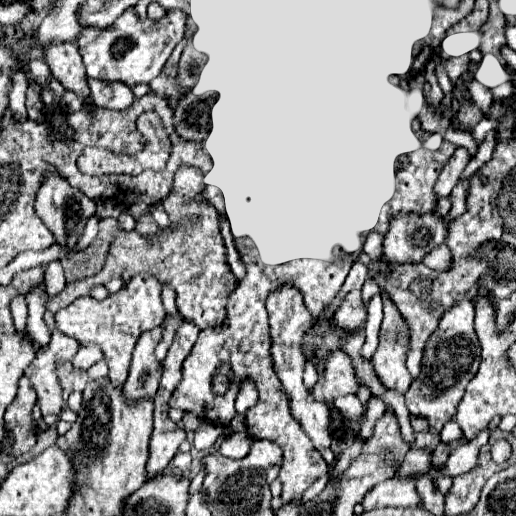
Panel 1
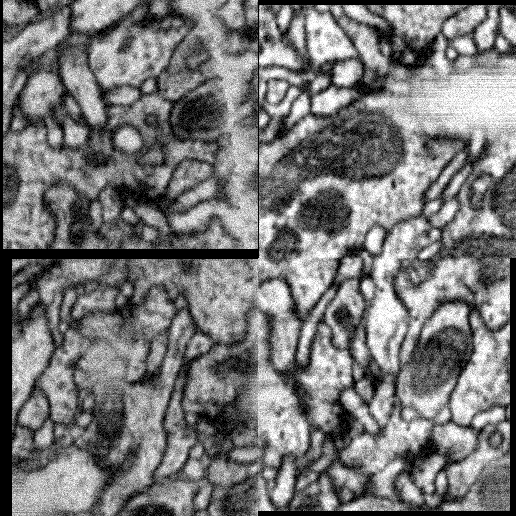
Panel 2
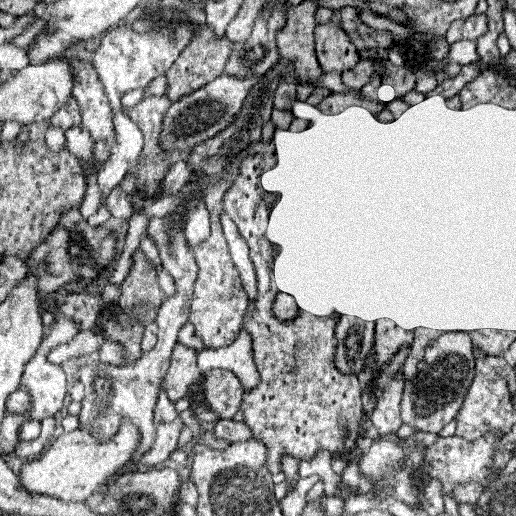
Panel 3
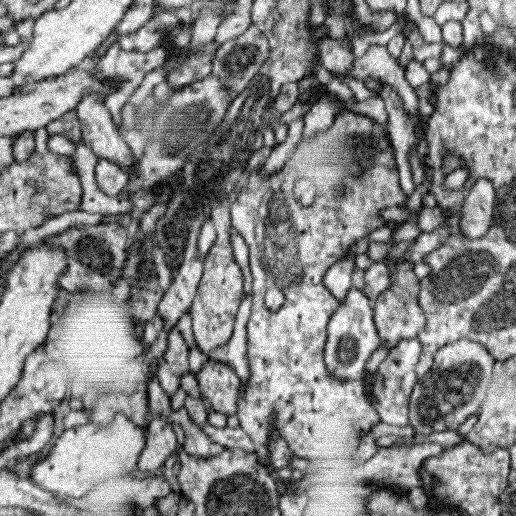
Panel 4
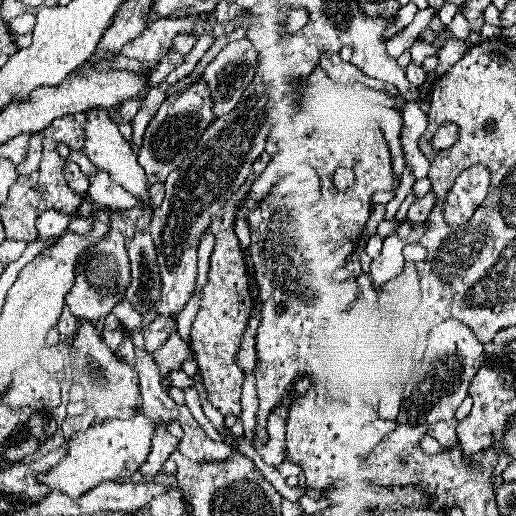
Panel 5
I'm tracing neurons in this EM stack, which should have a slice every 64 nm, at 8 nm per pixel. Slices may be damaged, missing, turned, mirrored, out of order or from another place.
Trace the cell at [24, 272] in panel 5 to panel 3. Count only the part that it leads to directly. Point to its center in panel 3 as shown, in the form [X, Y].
[9, 342]

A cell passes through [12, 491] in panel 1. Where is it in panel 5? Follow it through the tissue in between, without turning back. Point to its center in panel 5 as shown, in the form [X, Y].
[114, 451]

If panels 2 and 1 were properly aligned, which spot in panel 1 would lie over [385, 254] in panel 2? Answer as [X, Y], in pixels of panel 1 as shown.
[385, 256]

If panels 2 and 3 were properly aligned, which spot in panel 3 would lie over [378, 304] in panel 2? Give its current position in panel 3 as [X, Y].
[383, 323]

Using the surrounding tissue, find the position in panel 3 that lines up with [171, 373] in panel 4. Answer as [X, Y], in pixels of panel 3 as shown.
[174, 372]

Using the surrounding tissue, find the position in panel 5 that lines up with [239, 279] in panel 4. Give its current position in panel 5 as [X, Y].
[242, 284]

